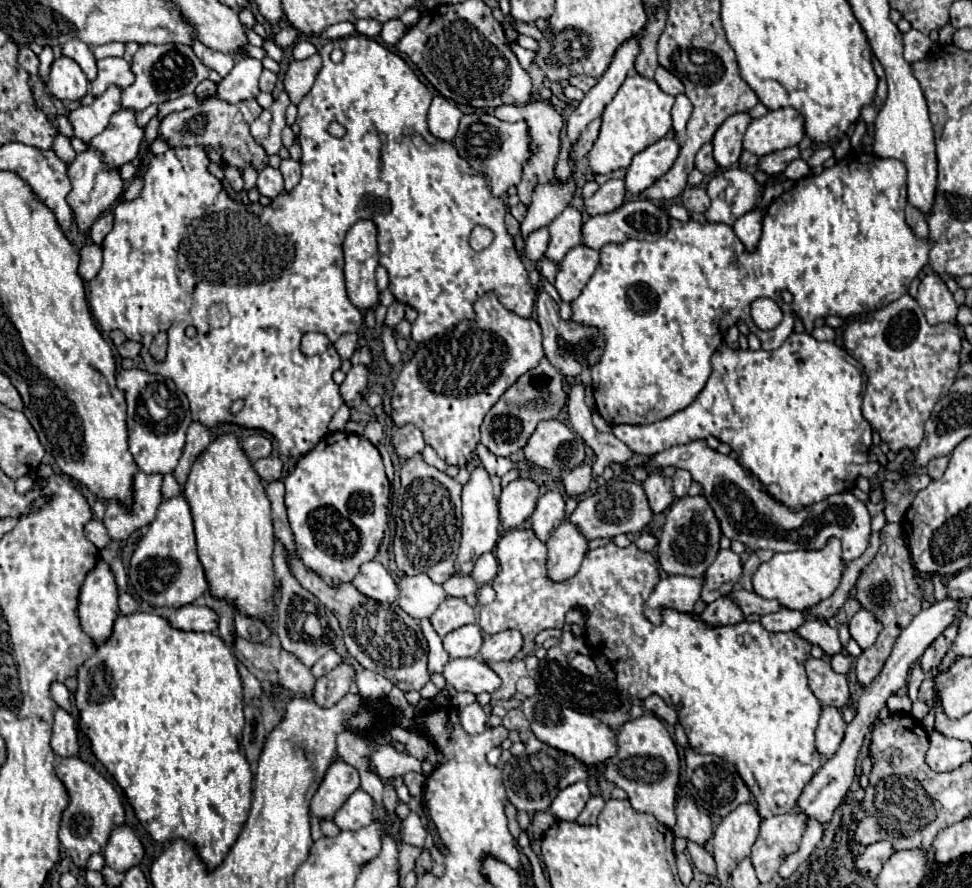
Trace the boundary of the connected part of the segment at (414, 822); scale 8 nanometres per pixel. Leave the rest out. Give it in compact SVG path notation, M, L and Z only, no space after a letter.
M410 812L408 818L402 822L402 840L406 844L410 844L410 846L422 848L424 846L424 838L426 838L426 832L424 832L424 828L420 824L418 814Z

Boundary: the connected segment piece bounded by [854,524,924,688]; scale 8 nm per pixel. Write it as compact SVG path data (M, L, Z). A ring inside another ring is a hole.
M886 524L882 528L882 536L880 536L880 550L874 556L874 560L862 570L862 574L856 580L856 594L854 600L860 602L860 606L868 612L872 612L872 616L876 616L876 620L882 624L882 630L874 642L874 646L870 646L868 650L862 652L862 656L856 660L854 672L856 672L856 680L866 688L880 672L880 668L884 668L884 660L890 656L892 652L892 644L896 642L896 638L900 636L900 632L918 616L918 612L922 610L922 600L924 594L914 578L914 568L912 568L912 560L910 560L910 550L908 550L908 538L902 532L900 524ZM894 568L900 568L902 576L898 574L896 580L896 572Z

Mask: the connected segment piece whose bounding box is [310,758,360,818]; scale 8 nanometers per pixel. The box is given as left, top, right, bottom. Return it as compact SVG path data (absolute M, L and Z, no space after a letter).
M338 758L328 766L326 776L310 802L310 812L318 818L332 818L336 810L346 802L346 798L358 788L358 772Z

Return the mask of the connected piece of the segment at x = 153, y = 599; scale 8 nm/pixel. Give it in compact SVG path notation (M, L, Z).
M176 496L160 504L154 522L148 526L148 532L142 536L130 558L128 584L134 588L136 596L142 602L154 608L180 608L186 604L194 604L194 600L208 590L208 582L196 554L190 508L184 496Z

